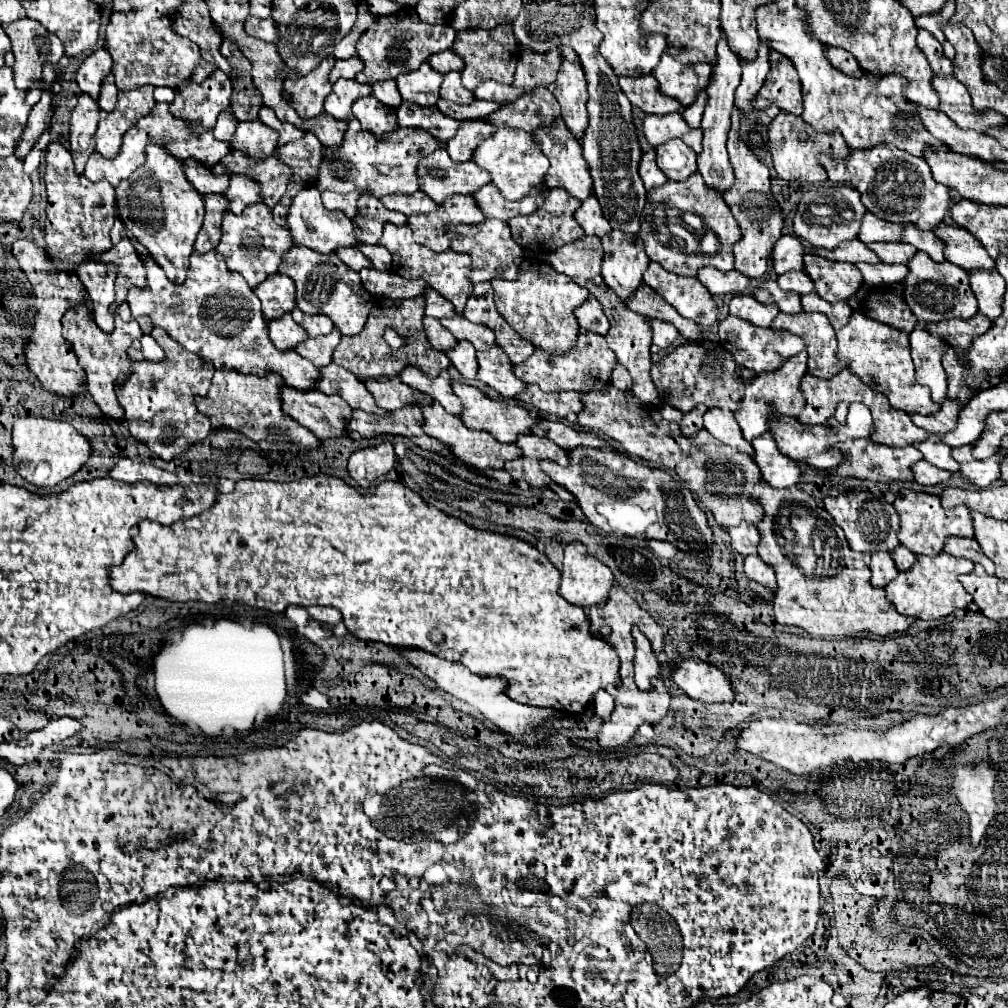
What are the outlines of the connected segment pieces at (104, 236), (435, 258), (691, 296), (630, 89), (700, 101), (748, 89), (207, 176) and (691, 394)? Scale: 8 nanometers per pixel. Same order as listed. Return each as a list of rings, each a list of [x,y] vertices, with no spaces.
[[[50,142],[46,148],[46,252],[56,262],[56,268],[74,272],[80,262],[88,260],[88,254],[106,252],[110,244],[110,226],[116,218],[116,194],[108,182],[88,182],[84,176],[76,176],[74,162],[66,146]]]
[[[392,222],[384,224],[384,234],[380,236],[378,244],[386,246],[388,252],[392,254],[392,272],[404,276],[404,278],[422,278],[430,288],[440,292],[446,300],[450,300],[458,312],[464,310],[464,304],[468,296],[472,294],[472,282],[470,282],[470,256],[460,254],[454,250],[446,252],[432,252],[420,244],[414,242],[412,230],[408,224],[396,226]]]
[[[650,262],[644,272],[644,284],[656,288],[658,294],[678,310],[678,314],[694,320],[700,328],[708,330],[718,322],[720,308],[698,278],[682,278],[666,272],[658,262]]]
[[[652,74],[644,78],[620,76],[618,82],[632,106],[644,110],[646,114],[672,114],[682,106],[676,98],[660,92],[660,84]]]
[[[702,90],[702,92],[700,92],[700,98],[696,98],[696,102],[684,110],[684,118],[686,118],[686,122],[688,122],[690,126],[700,126],[704,106],[706,106],[706,98],[704,98],[704,90]]]
[[[760,40],[758,54],[754,60],[742,60],[742,82],[736,88],[736,106],[744,112],[752,112],[752,98],[756,96],[756,90],[764,84],[768,72],[770,72],[770,46],[766,40]]]
[[[194,158],[186,160],[186,174],[192,186],[200,190],[200,194],[208,192],[226,192],[230,186],[230,174],[220,174],[216,176],[204,162],[198,162]]]
[[[684,342],[674,352],[666,354],[660,362],[656,362],[650,374],[662,402],[678,408],[682,414],[688,414],[698,404],[732,412],[742,406],[746,384],[740,378],[740,366],[734,360],[732,352],[724,350],[718,342]]]

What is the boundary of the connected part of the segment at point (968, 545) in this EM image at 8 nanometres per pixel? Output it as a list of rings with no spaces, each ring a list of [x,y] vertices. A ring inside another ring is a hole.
[[[948,536],[944,542],[944,552],[958,558],[968,558],[972,562],[978,562],[984,566],[988,574],[994,574],[992,560],[980,550],[980,544],[974,538],[960,538],[960,536]]]

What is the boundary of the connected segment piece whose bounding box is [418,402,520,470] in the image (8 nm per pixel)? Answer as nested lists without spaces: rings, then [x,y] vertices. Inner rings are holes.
[[[432,402],[430,406],[422,406],[418,404],[424,412],[424,422],[422,422],[422,430],[436,438],[438,442],[442,442],[456,458],[464,460],[466,464],[484,470],[486,466],[490,468],[504,468],[506,460],[514,460],[520,456],[520,448],[516,448],[514,444],[502,444],[496,438],[492,438],[492,434],[488,434],[486,430],[470,430],[462,424],[462,420],[450,412],[446,412],[438,402]]]

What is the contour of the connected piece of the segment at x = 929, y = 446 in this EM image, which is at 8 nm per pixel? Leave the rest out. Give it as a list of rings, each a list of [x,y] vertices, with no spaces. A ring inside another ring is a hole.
[[[928,436],[928,440],[918,444],[918,450],[924,454],[924,460],[928,460],[930,464],[942,468],[942,470],[950,470],[950,472],[958,472],[960,464],[952,458],[952,446],[944,444],[940,438],[936,436]]]

